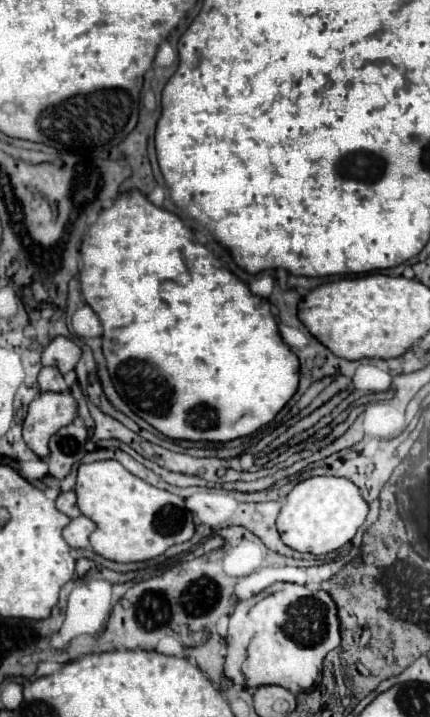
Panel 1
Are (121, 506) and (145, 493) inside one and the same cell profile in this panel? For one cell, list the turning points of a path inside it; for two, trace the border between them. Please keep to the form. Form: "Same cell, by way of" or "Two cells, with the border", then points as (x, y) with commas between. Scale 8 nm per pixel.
Same cell, by way of (133, 499)

